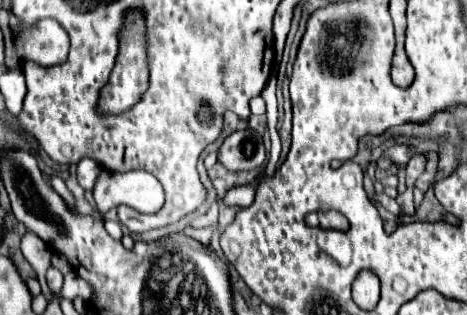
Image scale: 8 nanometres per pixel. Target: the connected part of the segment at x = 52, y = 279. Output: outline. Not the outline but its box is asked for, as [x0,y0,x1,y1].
[47,266,63,294]

